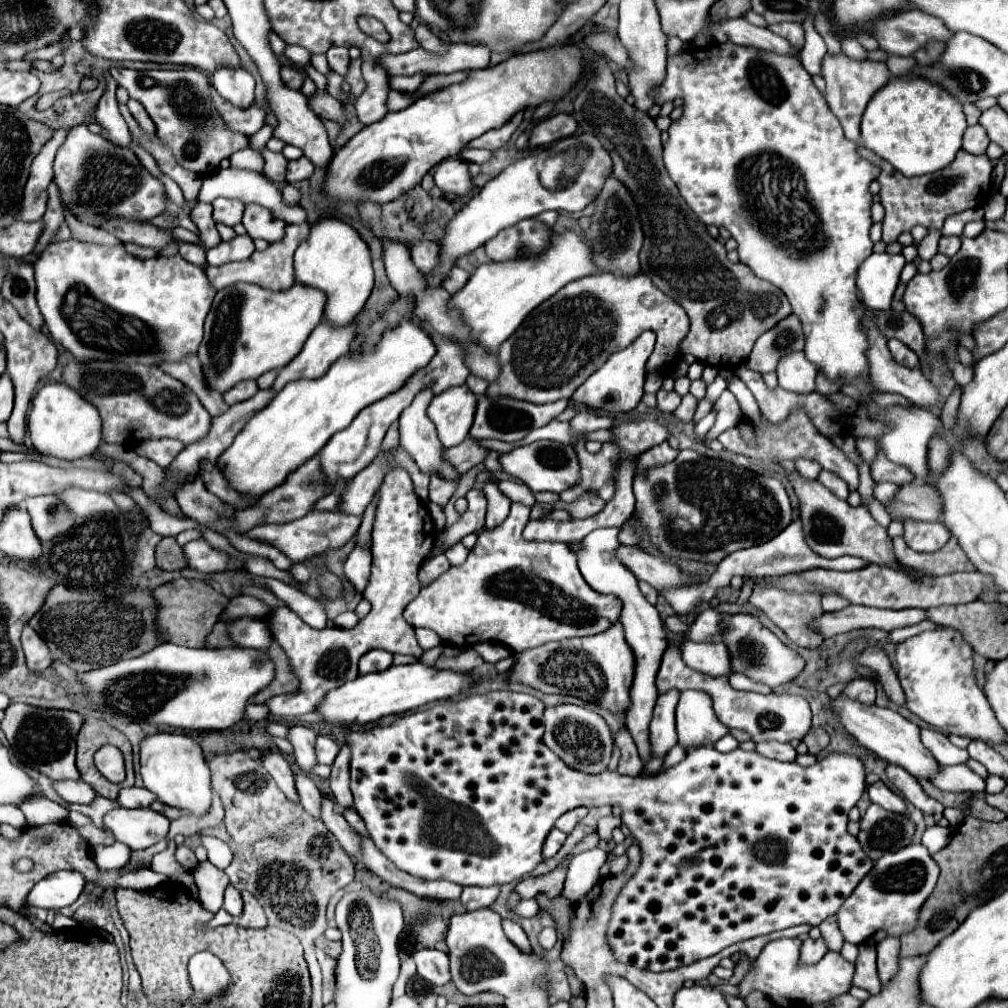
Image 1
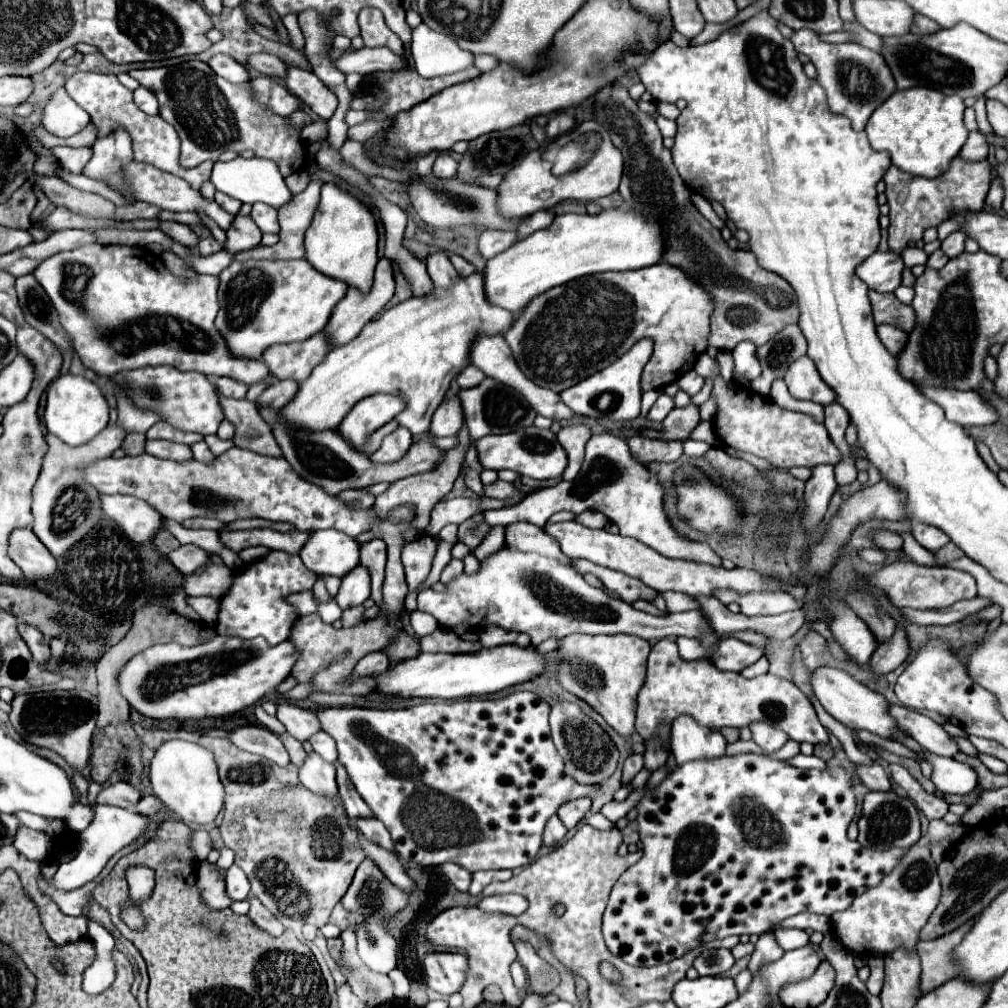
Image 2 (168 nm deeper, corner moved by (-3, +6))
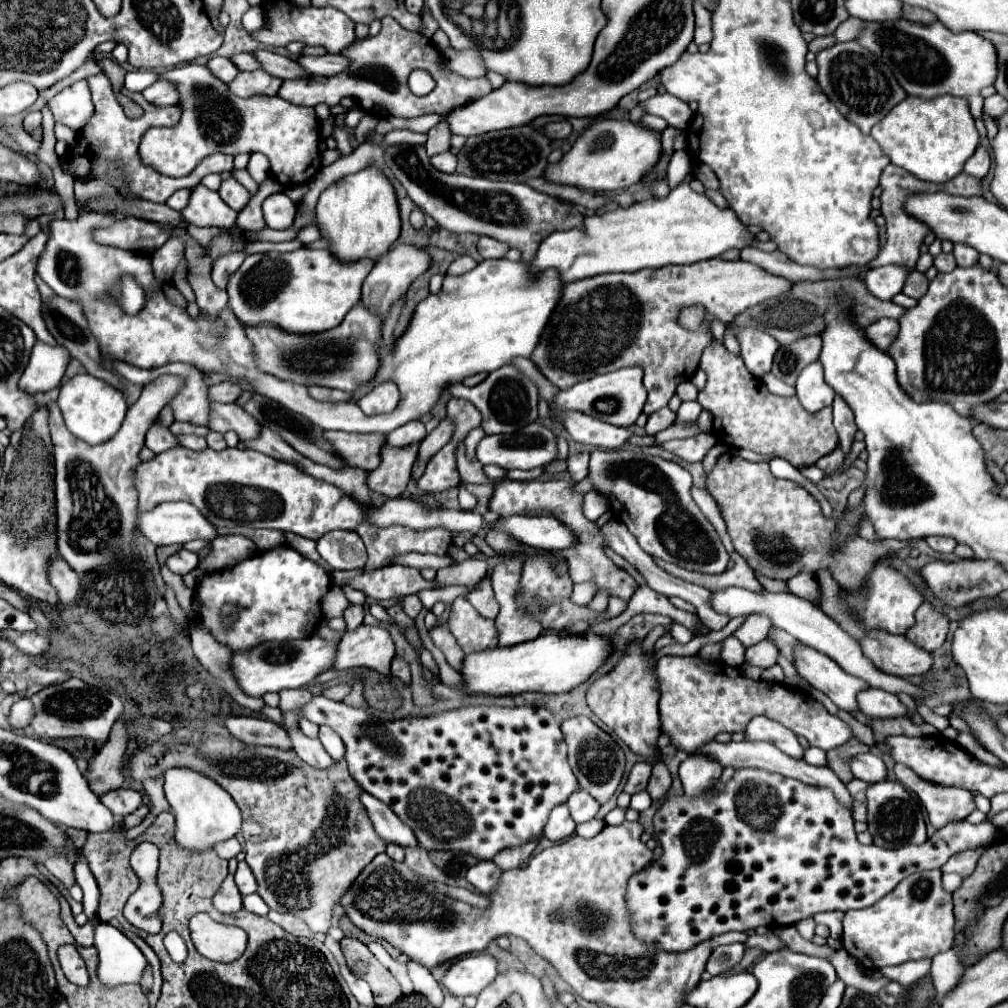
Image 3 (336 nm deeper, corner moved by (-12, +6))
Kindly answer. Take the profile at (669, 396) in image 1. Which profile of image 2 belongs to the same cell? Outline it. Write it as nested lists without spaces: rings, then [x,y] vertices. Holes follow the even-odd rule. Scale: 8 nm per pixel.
[[[661,393],[661,397],[659,397],[659,399],[655,401],[655,405],[651,407],[647,419],[649,419],[649,421],[655,421],[655,423],[661,423],[661,421],[669,415],[669,411],[671,411],[673,407],[675,407],[675,405],[673,405],[673,397]]]

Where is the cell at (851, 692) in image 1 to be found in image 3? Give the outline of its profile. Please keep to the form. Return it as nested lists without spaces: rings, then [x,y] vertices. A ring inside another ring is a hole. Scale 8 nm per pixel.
[[[922,603],[916,611],[916,623],[912,629],[908,629],[908,639],[914,641],[914,645],[920,645],[928,653],[938,649],[948,633],[948,619],[934,611],[930,603]]]

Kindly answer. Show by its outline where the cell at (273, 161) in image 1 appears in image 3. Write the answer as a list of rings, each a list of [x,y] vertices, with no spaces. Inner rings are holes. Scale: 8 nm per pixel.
[[[206,65],[174,67],[158,75],[172,81],[180,93],[182,119],[174,127],[151,128],[140,143],[140,157],[156,171],[182,177],[192,173],[196,165],[212,153],[254,153],[260,151],[270,159],[272,175],[282,185],[298,185],[310,181],[320,169],[320,121],[312,107],[298,107],[280,97],[252,95],[248,99],[230,97],[230,89],[224,81],[212,75]]]

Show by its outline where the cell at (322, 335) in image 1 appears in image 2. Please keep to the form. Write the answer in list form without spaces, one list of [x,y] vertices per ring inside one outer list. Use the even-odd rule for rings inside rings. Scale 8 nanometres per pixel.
[[[383,257],[383,259],[379,259],[379,263],[377,263],[371,291],[369,291],[369,293],[361,293],[359,289],[349,287],[345,299],[341,299],[339,305],[335,307],[331,319],[329,319],[327,327],[325,327],[325,333],[327,333],[329,341],[331,341],[331,345],[343,345],[343,343],[349,343],[351,339],[355,339],[355,337],[361,333],[361,329],[363,329],[369,321],[373,321],[373,319],[383,311],[383,307],[389,303],[389,299],[393,297],[393,293],[395,293],[393,261],[387,259],[387,257]]]

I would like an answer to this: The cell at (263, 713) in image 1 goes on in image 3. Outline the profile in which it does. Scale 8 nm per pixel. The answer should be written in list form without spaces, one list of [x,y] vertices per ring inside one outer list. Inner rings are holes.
[[[360,625],[354,631],[346,631],[335,656],[333,670],[350,667],[368,667],[382,675],[390,673],[390,661],[394,657],[394,641],[382,627]]]

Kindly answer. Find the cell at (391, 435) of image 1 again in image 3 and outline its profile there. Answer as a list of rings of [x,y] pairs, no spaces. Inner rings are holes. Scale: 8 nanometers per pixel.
[[[324,431],[324,437],[334,445],[336,453],[352,467],[374,471],[380,465],[382,445],[386,435],[376,433],[346,433],[346,431]]]

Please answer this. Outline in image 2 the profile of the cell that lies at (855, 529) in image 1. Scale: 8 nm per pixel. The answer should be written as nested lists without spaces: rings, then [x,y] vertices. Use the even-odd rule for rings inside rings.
[[[873,531],[873,539],[877,541],[881,549],[901,549],[903,547],[903,539],[889,531]]]

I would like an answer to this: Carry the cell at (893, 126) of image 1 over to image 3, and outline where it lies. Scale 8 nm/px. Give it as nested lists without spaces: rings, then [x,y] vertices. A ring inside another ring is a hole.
[[[908,95],[878,125],[872,127],[870,135],[880,143],[894,165],[920,177],[922,181],[932,183],[946,183],[958,175],[966,159],[978,147],[978,131],[974,127],[968,101],[952,95],[940,95],[934,99]]]

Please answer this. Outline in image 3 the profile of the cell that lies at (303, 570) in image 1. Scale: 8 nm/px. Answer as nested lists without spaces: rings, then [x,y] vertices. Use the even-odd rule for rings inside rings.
[[[332,531],[316,541],[320,557],[338,571],[360,569],[366,565],[368,553],[356,531]]]

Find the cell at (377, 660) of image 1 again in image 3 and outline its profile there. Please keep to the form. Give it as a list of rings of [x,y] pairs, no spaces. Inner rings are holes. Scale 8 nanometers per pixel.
[[[340,683],[340,685],[336,685],[336,687],[326,689],[326,691],[324,691],[324,697],[334,699],[334,701],[342,701],[342,699],[350,693],[350,689],[352,689],[352,685],[348,685],[348,683]]]

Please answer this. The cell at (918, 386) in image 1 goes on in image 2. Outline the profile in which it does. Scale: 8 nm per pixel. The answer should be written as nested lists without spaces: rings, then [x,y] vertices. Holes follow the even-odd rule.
[[[921,389],[925,397],[943,407],[945,417],[963,427],[971,425],[993,425],[999,415],[995,407],[985,401],[977,391],[957,389]]]

